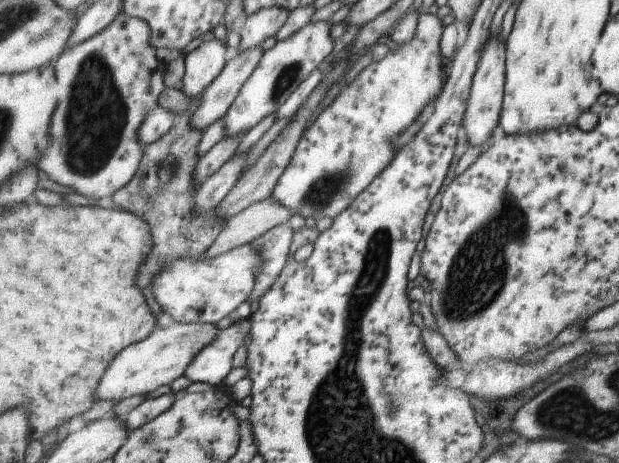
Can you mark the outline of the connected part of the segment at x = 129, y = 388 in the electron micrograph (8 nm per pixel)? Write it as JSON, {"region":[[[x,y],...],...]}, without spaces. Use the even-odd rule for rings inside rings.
{"region":[[[178,321],[171,327],[160,328],[148,339],[124,350],[110,366],[98,388],[99,400],[116,399],[117,403],[140,394],[154,393],[164,385],[187,375],[189,365],[204,349],[214,343],[222,330],[217,324],[183,324]]]}

